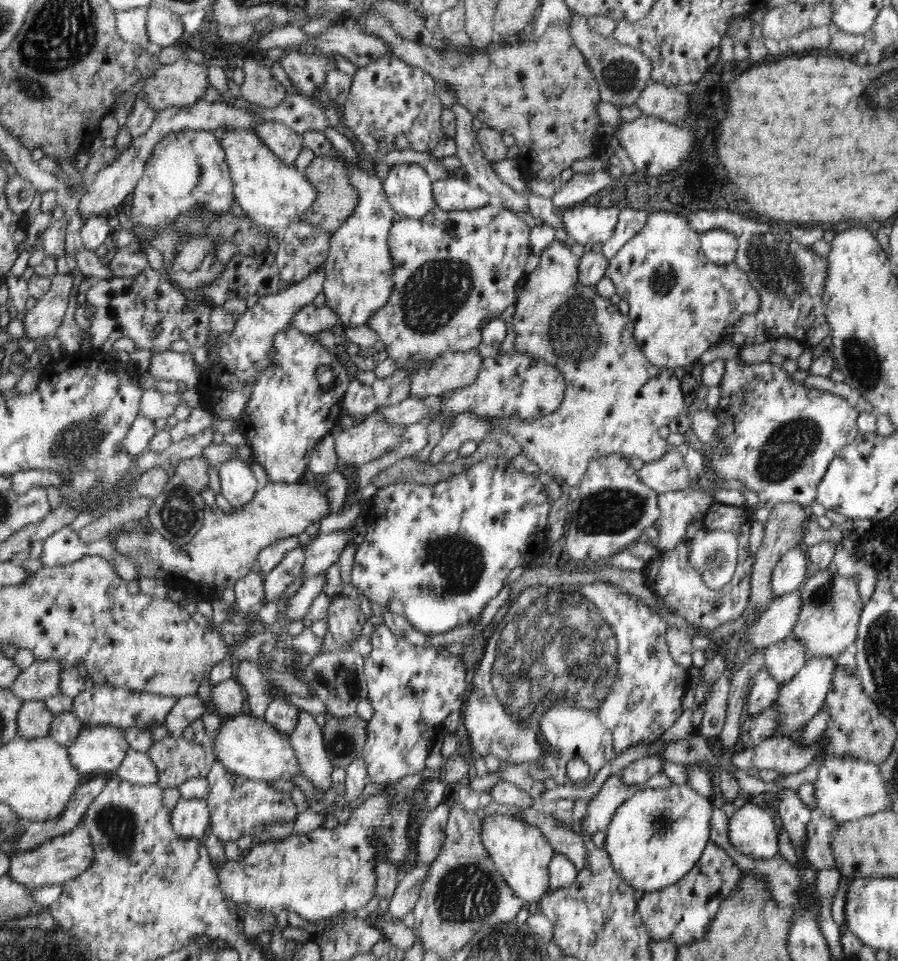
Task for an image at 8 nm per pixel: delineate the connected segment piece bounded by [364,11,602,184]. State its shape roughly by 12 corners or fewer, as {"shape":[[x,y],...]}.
{"shape":[[564,25],[469,58],[364,32],[512,134],[525,181],[594,157],[599,86]]}

